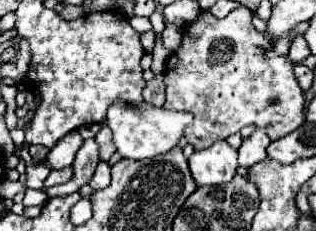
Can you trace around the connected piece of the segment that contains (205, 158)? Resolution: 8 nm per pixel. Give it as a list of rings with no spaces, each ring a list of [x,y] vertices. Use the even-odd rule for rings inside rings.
[[[216,141],[208,149],[194,151],[188,161],[196,185],[224,185],[236,175],[236,159],[236,149],[232,149],[226,141]]]

